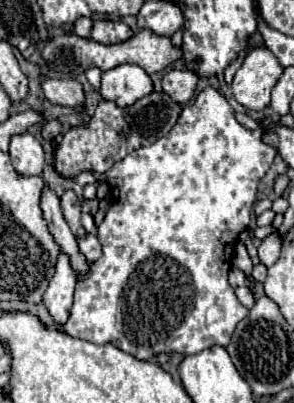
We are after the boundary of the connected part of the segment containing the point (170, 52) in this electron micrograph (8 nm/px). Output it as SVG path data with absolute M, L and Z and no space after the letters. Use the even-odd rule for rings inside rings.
M149 29L137 31L131 39L123 41L123 43L115 43L115 45L103 45L103 43L93 41L93 39L83 39L75 33L67 33L67 35L51 37L45 43L45 47L41 51L41 57L47 65L47 71L51 71L59 77L77 77L77 75L85 73L89 67L109 71L109 69L113 69L117 65L123 65L123 63L139 65L147 73L157 73L157 71L163 71L173 61L177 61L181 57L181 49L173 47L169 37L157 37L155 33L149 33Z

